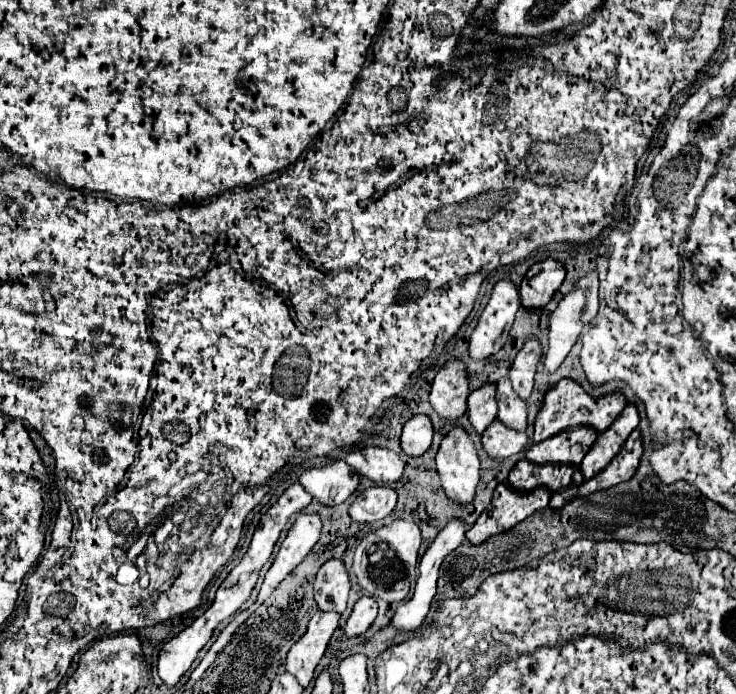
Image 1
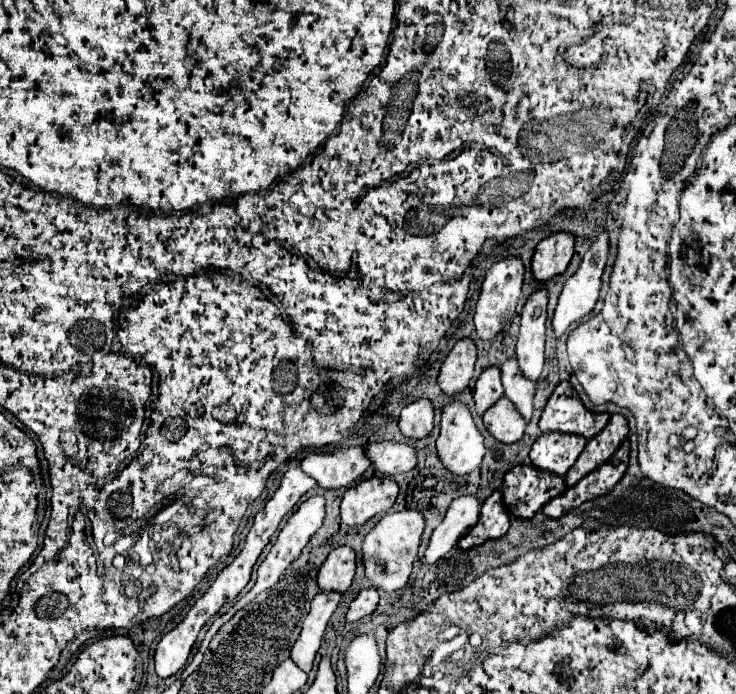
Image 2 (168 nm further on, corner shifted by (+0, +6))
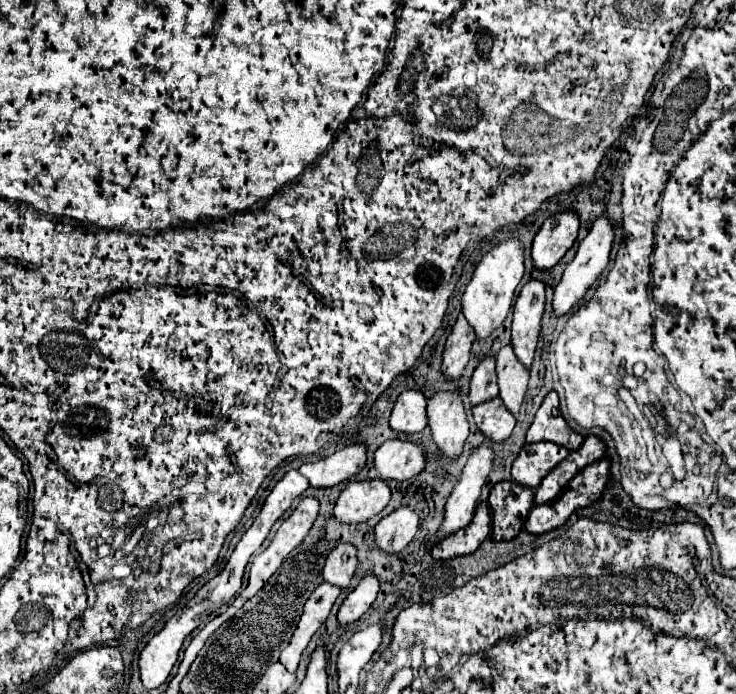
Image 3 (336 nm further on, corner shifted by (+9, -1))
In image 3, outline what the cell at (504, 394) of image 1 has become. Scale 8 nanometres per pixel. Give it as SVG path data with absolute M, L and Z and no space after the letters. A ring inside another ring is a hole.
M506 345L498 351L496 373L498 373L498 385L500 385L500 399L512 411L512 415L518 415L526 395L530 369L518 361L512 345Z

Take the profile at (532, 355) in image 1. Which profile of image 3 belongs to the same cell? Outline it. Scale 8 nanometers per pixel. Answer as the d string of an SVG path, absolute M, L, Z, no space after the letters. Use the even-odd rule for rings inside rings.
M538 279L528 281L514 305L514 321L512 321L512 345L518 359L530 367L534 359L534 349L540 333L540 321L544 313L546 301L546 285Z

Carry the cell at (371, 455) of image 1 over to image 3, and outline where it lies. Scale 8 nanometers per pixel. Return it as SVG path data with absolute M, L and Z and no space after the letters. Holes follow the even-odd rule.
M390 439L376 449L374 467L382 479L414 479L426 467L426 451L418 443Z

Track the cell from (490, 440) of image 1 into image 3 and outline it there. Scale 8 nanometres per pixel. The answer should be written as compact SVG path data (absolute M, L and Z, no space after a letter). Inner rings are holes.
M496 397L496 399L490 399L490 401L484 401L476 407L472 407L472 413L474 413L474 421L478 425L478 429L490 439L490 441L504 441L510 437L514 425L516 425L516 419L514 415L504 407L502 399Z

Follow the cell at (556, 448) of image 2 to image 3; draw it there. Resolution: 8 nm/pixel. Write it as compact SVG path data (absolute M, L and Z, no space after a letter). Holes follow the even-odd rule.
M540 441L532 445L524 445L518 457L512 463L512 481L516 481L522 487L536 489L560 461L568 457L568 449L556 447L556 443Z

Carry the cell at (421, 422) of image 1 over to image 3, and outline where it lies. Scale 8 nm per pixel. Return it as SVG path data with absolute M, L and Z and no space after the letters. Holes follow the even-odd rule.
M402 391L390 415L390 427L396 433L418 433L426 427L426 397L422 391Z

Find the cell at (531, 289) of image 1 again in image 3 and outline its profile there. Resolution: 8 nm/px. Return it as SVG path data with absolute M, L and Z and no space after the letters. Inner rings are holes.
M574 209L548 217L532 243L532 259L538 269L554 267L578 237L578 213Z

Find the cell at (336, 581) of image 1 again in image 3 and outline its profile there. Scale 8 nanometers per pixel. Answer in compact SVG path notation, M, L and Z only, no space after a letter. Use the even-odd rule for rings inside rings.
M340 543L326 557L326 565L322 569L324 581L346 589L350 585L350 579L354 575L356 565L358 565L356 547L350 543Z

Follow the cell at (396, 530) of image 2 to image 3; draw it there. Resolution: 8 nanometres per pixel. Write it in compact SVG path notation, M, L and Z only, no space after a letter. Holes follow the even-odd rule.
M400 507L376 525L376 543L386 553L400 553L414 539L416 531L418 515L408 507Z

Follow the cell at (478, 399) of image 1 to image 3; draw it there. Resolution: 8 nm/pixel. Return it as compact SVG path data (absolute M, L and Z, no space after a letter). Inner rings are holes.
M486 357L474 371L470 379L470 403L478 405L498 397L498 383L496 383L496 361L494 357Z

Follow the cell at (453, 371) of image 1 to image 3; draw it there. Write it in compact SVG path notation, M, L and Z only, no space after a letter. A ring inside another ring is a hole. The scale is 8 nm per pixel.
M460 313L452 333L446 339L444 345L444 361L442 361L442 371L446 377L450 379L458 379L470 359L470 347L476 339L476 333L472 331L472 327L468 325L468 321L464 319L464 315Z

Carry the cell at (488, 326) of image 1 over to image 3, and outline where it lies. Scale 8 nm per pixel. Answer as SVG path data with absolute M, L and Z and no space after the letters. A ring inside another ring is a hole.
M508 239L508 241L498 243L478 263L462 295L462 313L480 339L488 337L506 319L522 275L524 275L524 245L520 239Z

